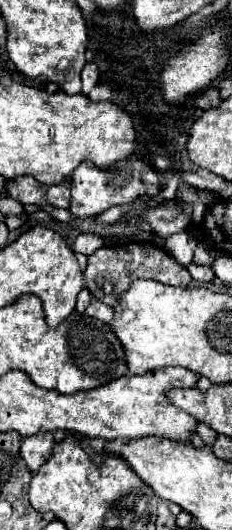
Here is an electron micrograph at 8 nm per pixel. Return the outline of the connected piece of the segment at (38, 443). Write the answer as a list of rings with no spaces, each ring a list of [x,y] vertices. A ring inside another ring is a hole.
[[[39,433],[21,441],[21,459],[25,461],[27,469],[31,469],[31,473],[35,473],[51,457],[53,445],[53,433]]]

